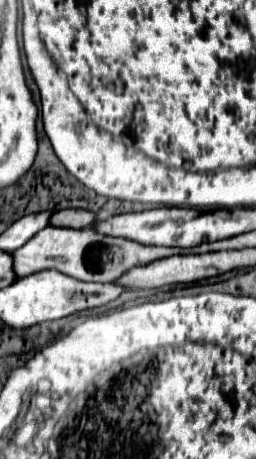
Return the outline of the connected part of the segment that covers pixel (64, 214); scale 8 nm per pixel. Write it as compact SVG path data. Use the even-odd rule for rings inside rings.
M57 210L51 214L51 226L85 228L95 222L95 216L85 210Z

